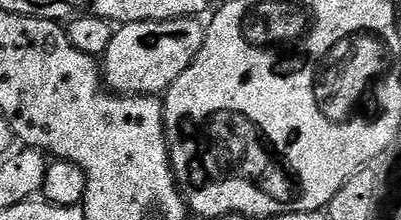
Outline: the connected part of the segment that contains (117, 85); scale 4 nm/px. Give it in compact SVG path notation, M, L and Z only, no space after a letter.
M192 16L176 18L175 20L123 24L115 31L112 42L108 42L106 55L100 60L105 83L120 94L144 96L165 93L166 89L170 87L170 83L176 78L180 78L180 74L184 74L184 70L188 70L188 66L197 58L205 37L206 29L203 21Z

